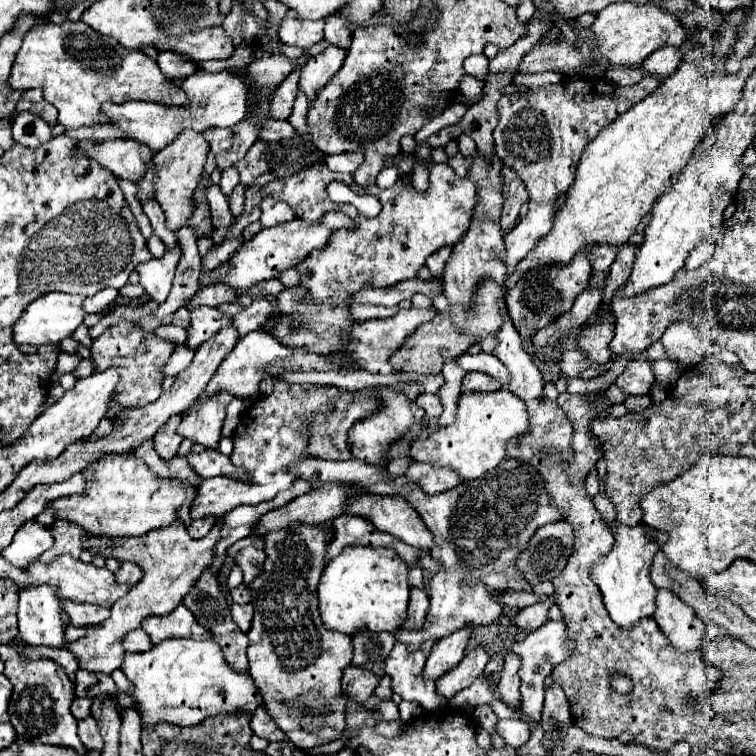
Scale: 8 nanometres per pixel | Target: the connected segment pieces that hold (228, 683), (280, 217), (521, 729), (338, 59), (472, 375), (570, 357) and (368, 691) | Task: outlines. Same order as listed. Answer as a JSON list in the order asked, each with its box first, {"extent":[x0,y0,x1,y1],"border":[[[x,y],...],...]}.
[{"extent":[120,638,266,726],"border":[[[174,638],[160,642],[152,646],[148,652],[126,652],[120,670],[132,684],[132,700],[134,700],[134,710],[140,714],[142,726],[154,726],[160,722],[174,724],[174,726],[196,726],[198,722],[218,716],[218,714],[234,714],[234,712],[248,712],[252,714],[258,706],[266,704],[262,702],[258,688],[254,686],[254,680],[248,674],[238,674],[234,672],[226,660],[222,658],[222,650],[216,642],[206,640],[206,642],[196,642],[188,638]]]},{"extent":[260,198,294,228],"border":[[[264,198],[260,202],[260,210],[262,210],[262,216],[260,216],[260,224],[262,228],[268,228],[268,226],[276,226],[276,224],[282,224],[282,222],[288,222],[294,216],[294,212],[284,206],[282,202],[274,200],[274,198]]]},{"extent":[498,720,530,750],"border":[[[500,720],[498,722],[498,734],[514,750],[522,748],[528,742],[528,738],[530,738],[530,730],[528,730],[528,726],[522,720]]]},{"extent":[300,46,346,100],"border":[[[328,46],[318,56],[312,56],[300,70],[300,88],[306,92],[308,100],[314,100],[316,92],[328,84],[328,80],[344,64],[346,50],[338,46]]]},{"extent":[462,372,502,392],"border":[[[468,372],[462,380],[462,392],[496,392],[502,384],[482,372]]]},{"extent":[558,350,588,376],"border":[[[566,350],[562,352],[558,366],[566,376],[578,376],[588,366],[588,360],[580,350]]]},{"extent":[342,666,378,702],"border":[[[348,666],[344,670],[342,690],[352,700],[366,702],[372,696],[372,692],[374,692],[376,686],[378,686],[378,676],[374,672],[358,668],[358,666]]]}]

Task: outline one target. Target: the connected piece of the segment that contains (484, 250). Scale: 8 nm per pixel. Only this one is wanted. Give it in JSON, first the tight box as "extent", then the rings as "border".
{"extent":[443,154,506,304],"border":[[[476,154],[476,158],[470,164],[468,178],[476,184],[476,206],[472,210],[470,228],[468,232],[452,246],[452,256],[446,264],[443,272],[444,296],[450,304],[468,304],[476,284],[482,278],[492,278],[494,282],[506,280],[506,266],[502,264],[504,254],[504,234],[498,226],[498,218],[502,212],[502,168],[504,164],[494,154],[492,158],[484,158],[482,154]]]}

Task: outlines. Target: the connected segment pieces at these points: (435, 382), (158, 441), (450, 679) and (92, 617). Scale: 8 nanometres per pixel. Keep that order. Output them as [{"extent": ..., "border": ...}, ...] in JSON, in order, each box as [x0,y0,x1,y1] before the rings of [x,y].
[{"extent":[420,374,444,392],"border":[[[432,374],[430,378],[420,376],[420,382],[422,382],[422,388],[426,392],[438,392],[442,388],[442,384],[444,384],[444,378],[442,378],[442,374]]]},{"extent":[154,416,182,460],"border":[[[180,416],[170,418],[170,422],[166,422],[166,426],[162,426],[162,430],[158,430],[158,434],[154,436],[154,448],[162,460],[172,460],[176,456],[176,450],[182,442],[182,438],[176,434],[180,420]]]},{"extent":[436,646,490,700],"border":[[[482,646],[470,650],[456,668],[452,668],[448,674],[438,678],[436,692],[440,696],[444,696],[446,700],[450,700],[454,694],[468,688],[484,672],[484,666],[486,666],[488,658],[490,656],[484,652]]]},{"extent":[64,600,110,626],"border":[[[64,600],[64,602],[66,602],[64,610],[68,612],[72,626],[94,626],[94,624],[100,624],[102,620],[106,620],[110,616],[108,608],[78,604],[78,602],[70,602],[70,600]]]}]

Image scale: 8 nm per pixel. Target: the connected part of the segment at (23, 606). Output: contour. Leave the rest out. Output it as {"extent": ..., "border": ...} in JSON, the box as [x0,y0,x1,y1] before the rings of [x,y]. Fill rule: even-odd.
{"extent":[18,584,64,648],"border":[[[44,584],[41,586],[24,586],[18,590],[18,624],[20,638],[30,646],[52,646],[64,648],[64,624],[60,618],[62,600],[57,596],[56,587]]]}

